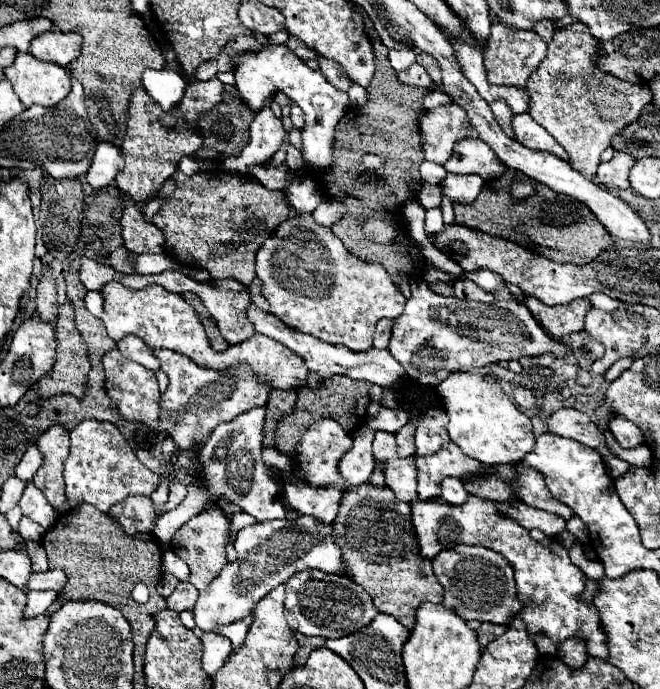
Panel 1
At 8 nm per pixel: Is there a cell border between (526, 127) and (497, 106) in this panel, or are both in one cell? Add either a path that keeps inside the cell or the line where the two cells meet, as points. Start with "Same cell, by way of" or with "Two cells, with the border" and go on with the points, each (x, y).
Two cells, with the border (515, 113), (514, 119), (512, 120), (512, 126), (516, 135), (516, 139)

